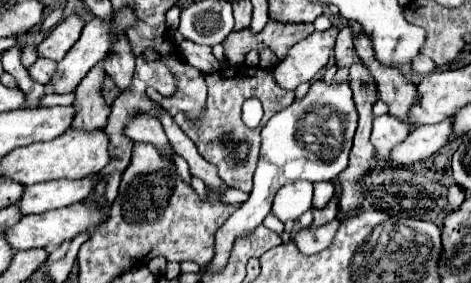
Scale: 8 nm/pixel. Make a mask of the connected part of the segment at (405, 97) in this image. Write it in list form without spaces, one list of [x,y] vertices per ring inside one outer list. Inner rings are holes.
[[[364,34],[354,42],[354,46],[356,46],[356,52],[362,58],[364,66],[372,74],[376,88],[378,88],[378,98],[388,106],[388,114],[400,118],[400,122],[404,122],[410,132],[416,130],[416,126],[412,126],[412,122],[408,122],[408,110],[412,110],[412,106],[416,104],[416,84],[412,80],[404,78],[398,70],[382,66],[374,58],[372,44]]]

